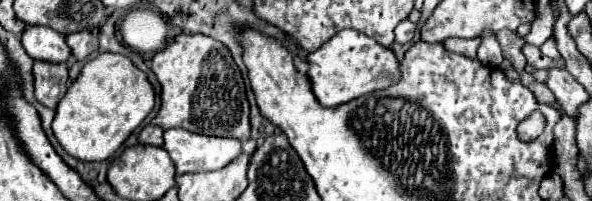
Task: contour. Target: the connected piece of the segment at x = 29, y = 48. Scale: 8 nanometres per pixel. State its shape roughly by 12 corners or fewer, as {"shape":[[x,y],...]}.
{"shape":[[28,25],[20,41],[32,59],[70,59],[64,35]]}

